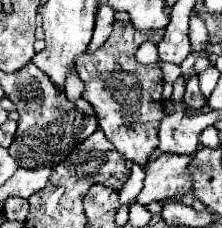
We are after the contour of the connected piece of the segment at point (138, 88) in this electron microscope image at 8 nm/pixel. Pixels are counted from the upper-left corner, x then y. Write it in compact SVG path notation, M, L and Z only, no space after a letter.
M115 21L111 37L105 41L105 45L101 49L97 49L95 53L83 53L83 55L77 57L77 71L79 71L81 81L85 83L83 99L93 105L99 127L105 131L105 137L115 145L115 149L125 159L131 159L133 163L139 163L141 167L147 163L147 157L151 155L151 151L159 145L157 125L165 117L163 99L161 99L161 91L163 91L163 71L161 71L161 67L159 65L135 63L135 49L143 41L149 41L149 37L151 37L149 33L141 33L139 29L133 29L133 25L129 25L129 23Z

